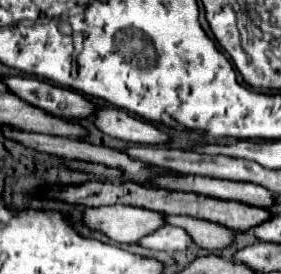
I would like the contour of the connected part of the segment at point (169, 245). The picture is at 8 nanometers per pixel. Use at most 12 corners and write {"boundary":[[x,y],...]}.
{"boundary":[[163,224],[137,240],[149,250],[175,252],[189,248],[183,228]]}

